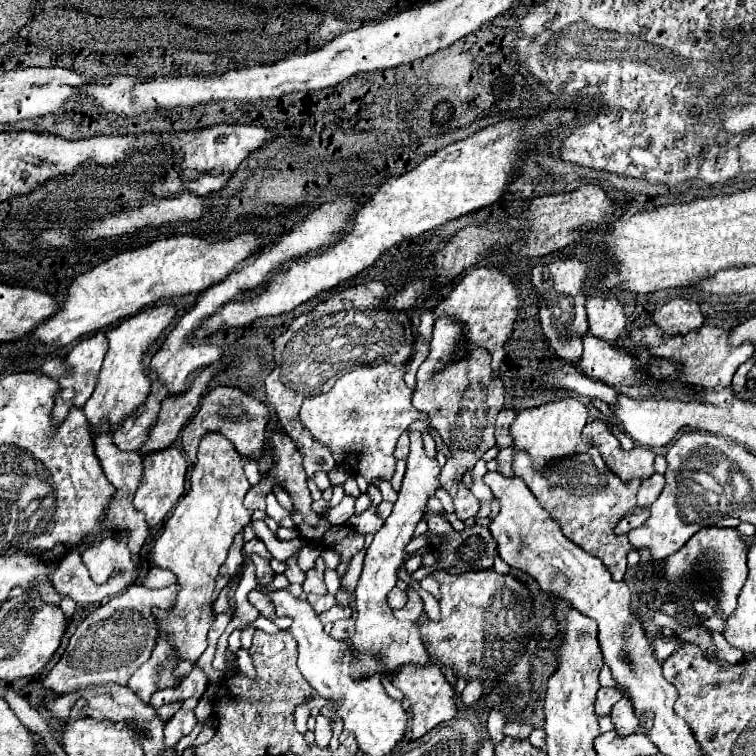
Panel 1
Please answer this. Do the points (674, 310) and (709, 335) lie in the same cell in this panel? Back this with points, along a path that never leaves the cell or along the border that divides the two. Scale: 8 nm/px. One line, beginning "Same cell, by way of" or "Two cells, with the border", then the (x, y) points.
Two cells, with the border (653, 325), (661, 330), (661, 337), (663, 337), (663, 341), (666, 341), (676, 336), (685, 336), (686, 334), (698, 331), (707, 321)

